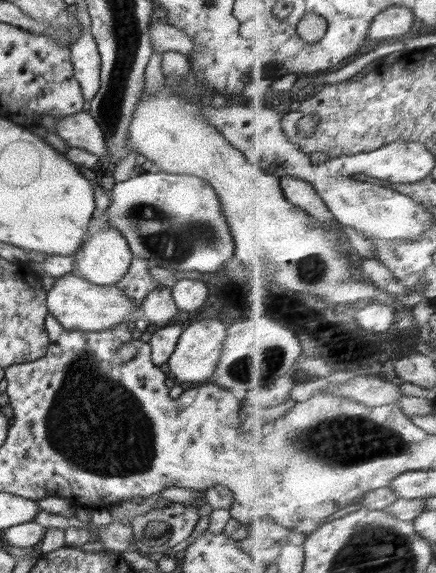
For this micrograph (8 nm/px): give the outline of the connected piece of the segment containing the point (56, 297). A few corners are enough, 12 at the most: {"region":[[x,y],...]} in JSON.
{"region":[[66,274],[47,292],[67,330],[101,332],[142,317],[115,285]]}

